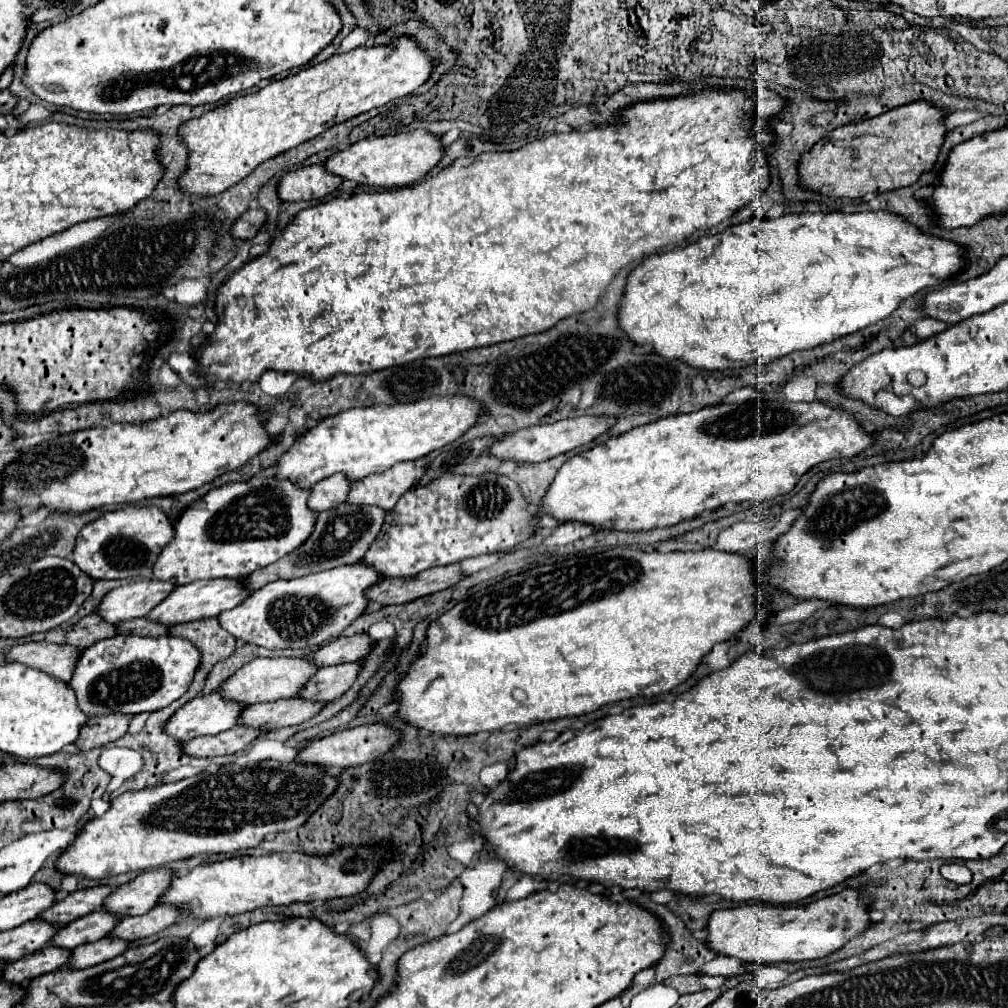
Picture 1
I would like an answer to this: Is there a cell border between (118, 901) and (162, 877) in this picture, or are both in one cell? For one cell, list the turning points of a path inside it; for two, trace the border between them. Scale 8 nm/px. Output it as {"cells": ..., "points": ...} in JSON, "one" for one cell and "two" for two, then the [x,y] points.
{"cells":"one","points":[[148,898]]}

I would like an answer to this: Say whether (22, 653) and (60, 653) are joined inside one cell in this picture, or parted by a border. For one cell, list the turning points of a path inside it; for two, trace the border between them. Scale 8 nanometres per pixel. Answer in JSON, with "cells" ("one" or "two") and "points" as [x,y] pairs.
{"cells":"one","points":[[28,649]]}

